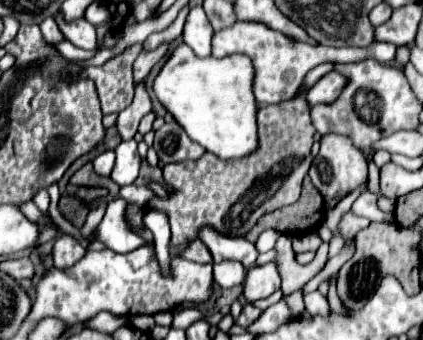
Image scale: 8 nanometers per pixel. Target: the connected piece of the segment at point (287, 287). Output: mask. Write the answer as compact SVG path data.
M281 234L275 245L278 254L274 258L274 264L280 272L284 294L290 294L290 292L302 288L310 278L314 278L324 268L326 254L328 254L328 242L322 242L310 264L299 264L295 260L294 253L291 253L292 240L293 236Z

